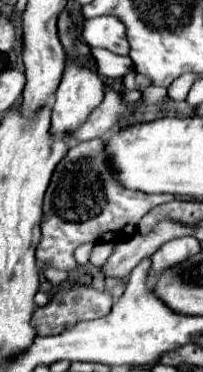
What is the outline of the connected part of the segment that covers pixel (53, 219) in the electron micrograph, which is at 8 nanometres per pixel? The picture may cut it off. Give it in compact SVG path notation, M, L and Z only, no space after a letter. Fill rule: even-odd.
M92 139L74 145L64 159L56 165L54 171L54 181L48 185L43 201L43 217L40 223L41 237L40 243L36 247L36 261L40 265L50 265L60 271L74 271L76 269L76 259L74 259L74 249L84 245L84 243L122 243L126 239L132 239L136 235L136 225L138 221L154 207L174 199L172 195L148 195L140 191L130 191L124 189L116 183L110 165L106 163L106 153L102 149L102 139Z

